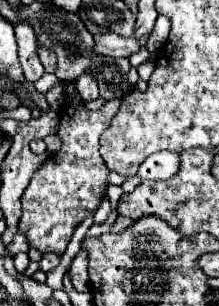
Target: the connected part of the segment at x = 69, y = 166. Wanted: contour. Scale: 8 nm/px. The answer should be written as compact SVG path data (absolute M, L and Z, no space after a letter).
M68 85L66 91L72 95L72 103L64 105L58 137L62 141L62 149L42 163L38 171L34 171L30 185L26 187L22 195L22 217L18 223L18 231L26 235L28 243L36 247L40 253L54 251L58 255L64 253L74 229L78 223L96 211L100 205L100 197L106 181L106 165L102 163L102 157L98 153L98 137L106 131L114 115L118 113L118 107L122 103L120 97L110 99L102 105L98 111L88 111L82 103L82 99L76 95L74 85Z

